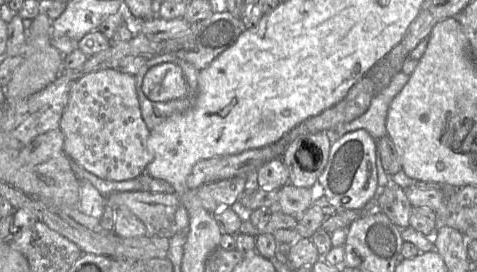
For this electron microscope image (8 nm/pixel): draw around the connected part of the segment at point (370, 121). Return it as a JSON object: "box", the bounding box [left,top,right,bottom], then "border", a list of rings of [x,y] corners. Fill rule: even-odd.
{"box":[325,72,410,142],"border":[[[403,72],[397,73],[392,77],[390,83],[373,97],[369,108],[363,115],[351,122],[325,131],[331,142],[335,142],[348,132],[359,129],[369,132],[375,140],[387,136],[386,119],[390,103],[405,86],[409,77],[410,75]]]}

